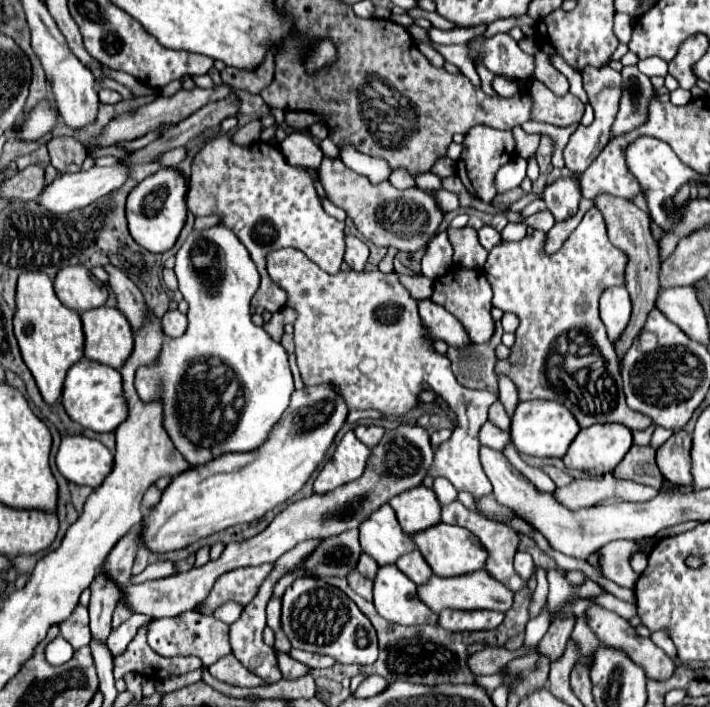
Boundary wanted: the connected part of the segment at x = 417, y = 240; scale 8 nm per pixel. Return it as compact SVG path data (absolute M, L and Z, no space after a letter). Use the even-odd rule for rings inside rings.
M324 156L322 160L318 176L324 186L326 198L338 208L342 208L352 218L358 232L376 246L392 246L404 252L416 252L430 242L442 222L442 212L436 202L416 186L398 190L388 180L384 180L382 184L370 184L366 176L350 172L350 168L346 168L340 158L328 156Z

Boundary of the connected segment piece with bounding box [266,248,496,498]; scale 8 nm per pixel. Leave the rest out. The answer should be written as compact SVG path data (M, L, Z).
M294 248L270 252L270 256L266 256L266 268L274 284L278 284L286 292L286 308L296 310L294 346L304 384L314 386L330 380L344 396L350 410L374 408L382 414L392 416L404 416L406 412L416 408L420 404L420 392L424 392L424 386L430 386L430 390L444 398L454 410L458 425L450 439L434 450L434 460L428 474L432 478L448 478L458 492L470 492L474 498L490 494L490 480L486 478L486 472L482 472L482 462L478 456L480 442L476 434L480 426L488 420L488 408L496 402L496 396L486 390L468 390L456 382L448 356L434 350L434 340L428 336L426 326L420 320L418 304L410 296L410 292L398 282L398 276L394 272L384 274L380 270L348 270L338 274L326 274L312 260L308 260L304 252L298 252Z

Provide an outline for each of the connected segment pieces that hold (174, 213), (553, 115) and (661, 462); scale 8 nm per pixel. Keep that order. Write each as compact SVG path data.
M162 168L148 178L144 178L128 196L126 202L126 218L132 238L146 250L154 254L162 254L170 250L186 222L186 194L188 194L188 182L186 178L174 170L174 168Z
M532 80L528 88L528 96L534 100L534 116L536 122L556 124L556 126L570 126L574 122L580 122L584 112L584 102L576 98L574 94L558 96L550 88L546 88L542 82Z
M678 430L656 450L656 464L662 476L672 484L692 484L692 436L686 430Z

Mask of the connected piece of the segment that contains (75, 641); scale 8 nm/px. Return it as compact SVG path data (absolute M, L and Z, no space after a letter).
M78 604L74 608L74 616L70 620L64 620L60 626L60 634L78 650L86 644L90 644L90 628L88 628L88 608L84 604Z

